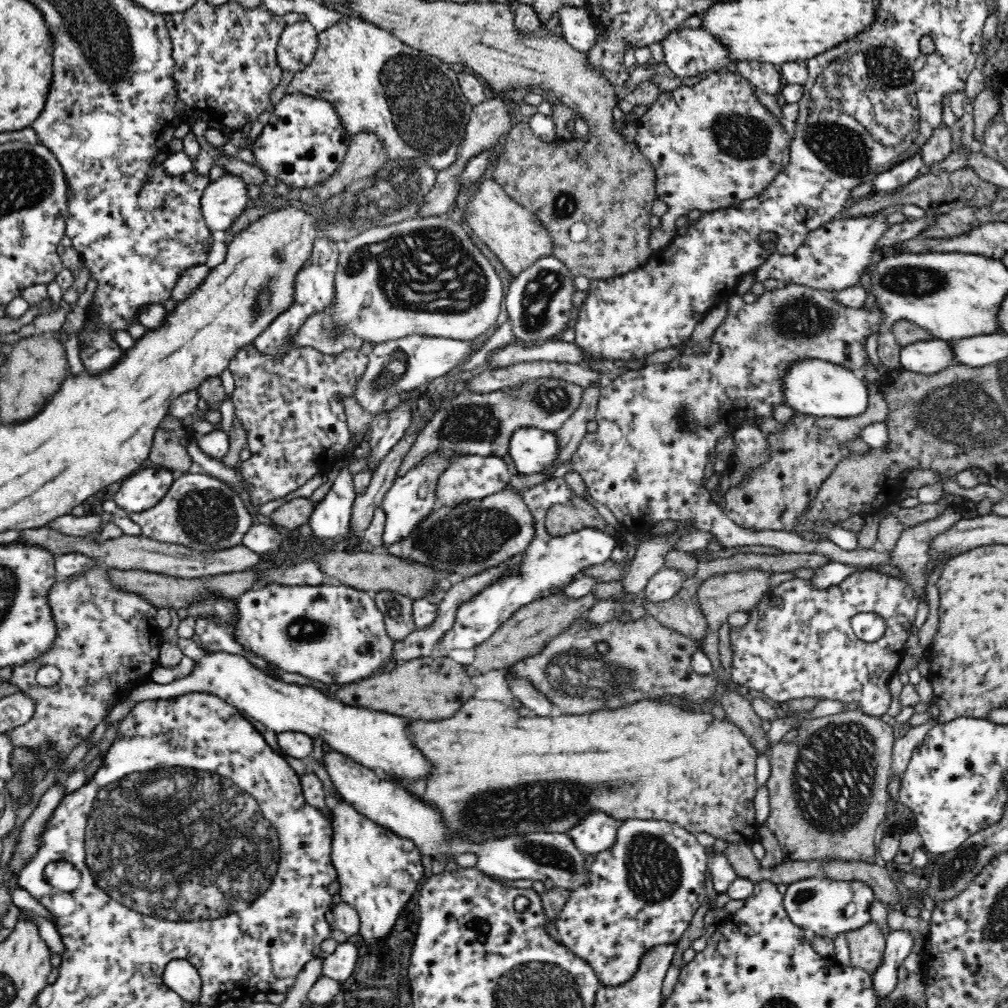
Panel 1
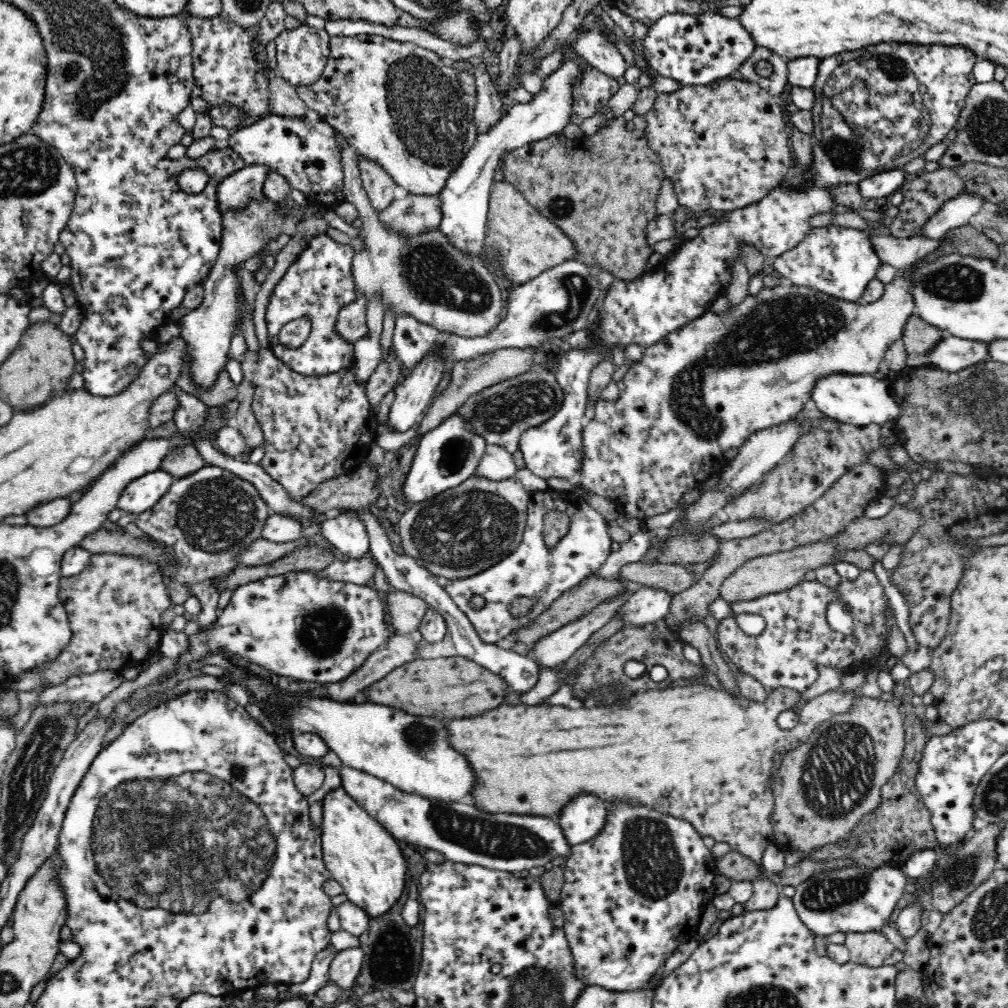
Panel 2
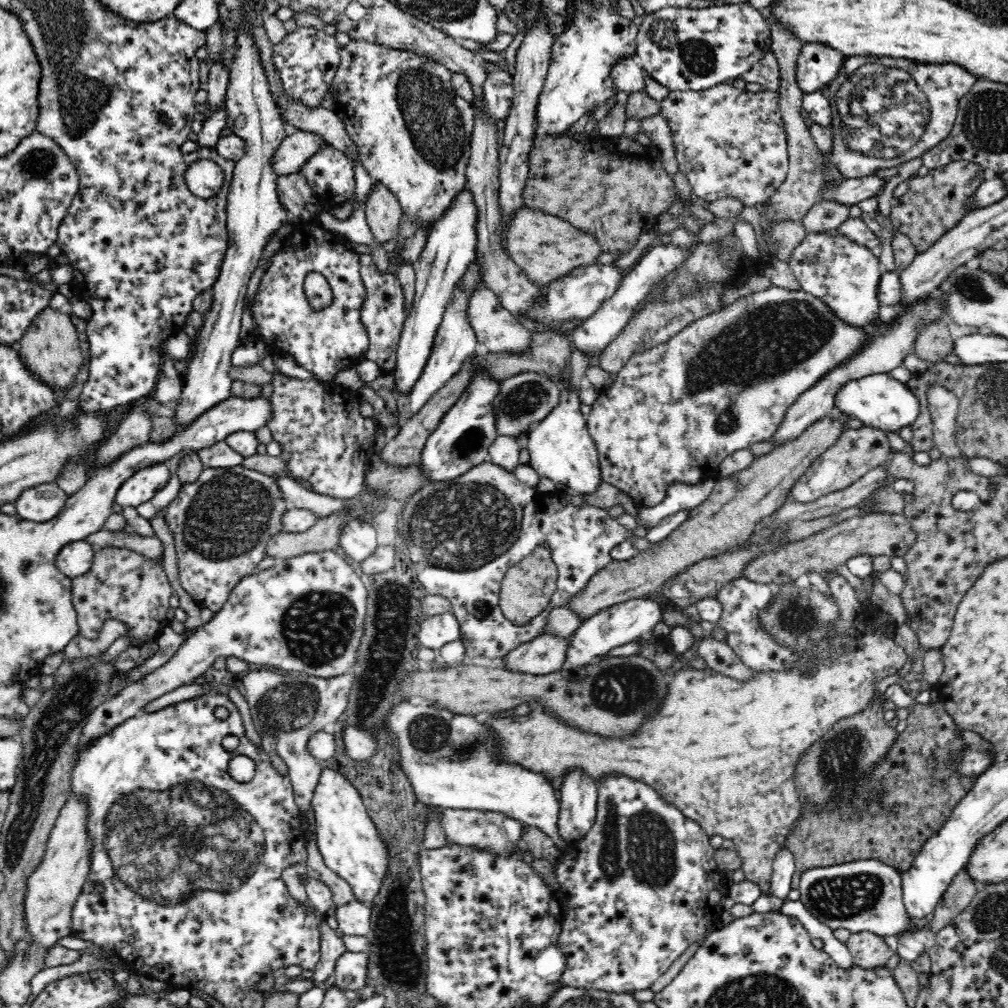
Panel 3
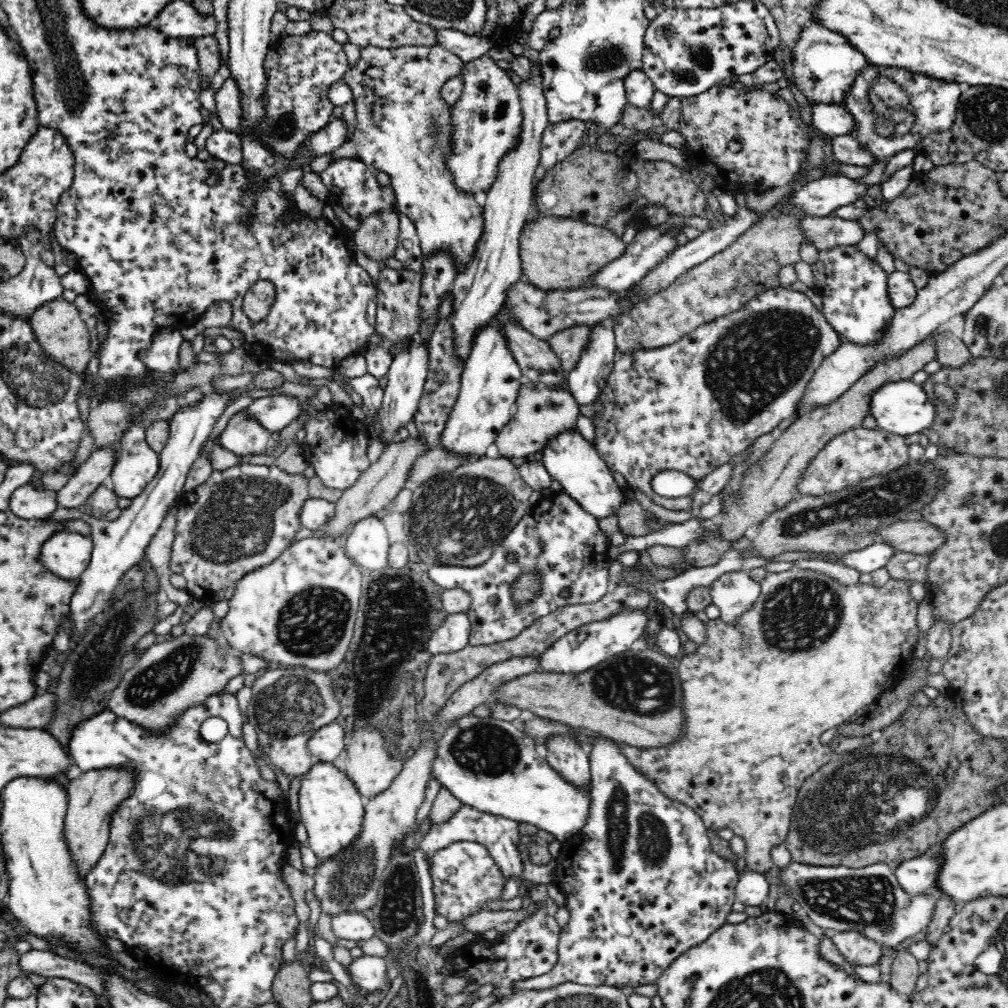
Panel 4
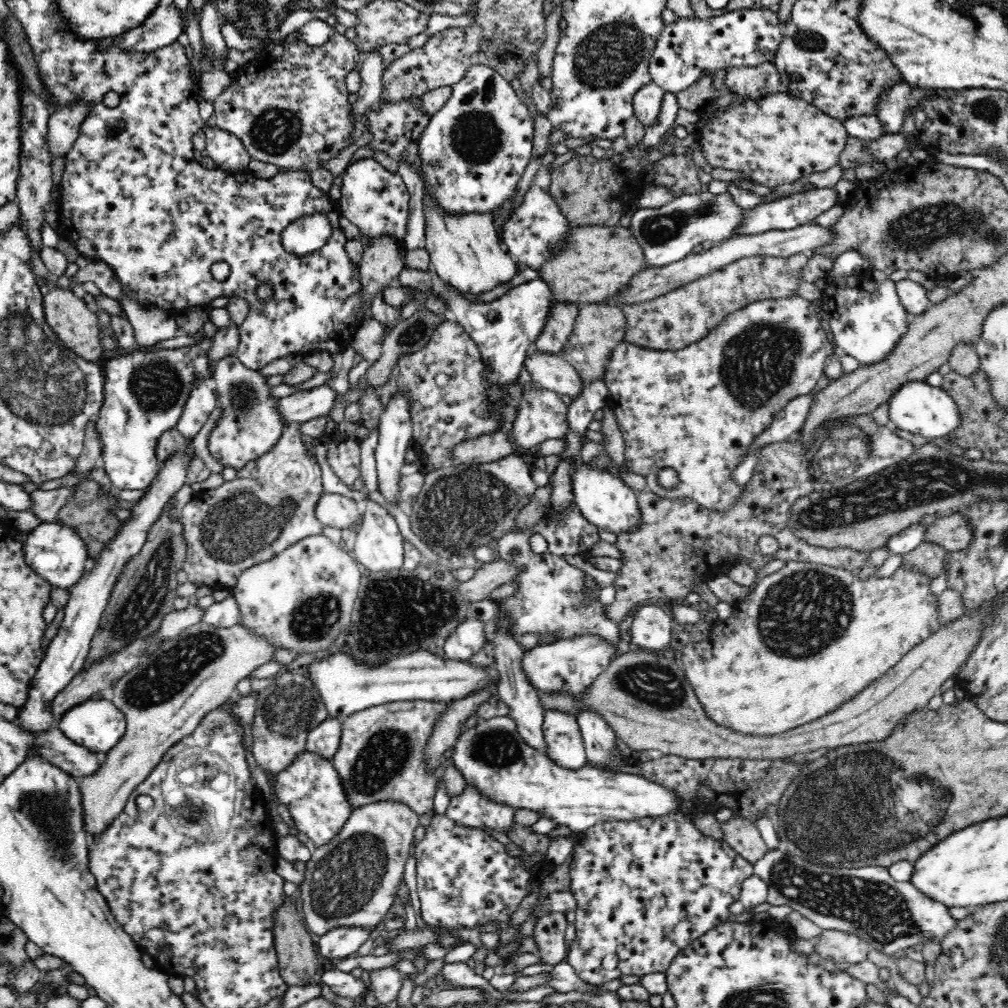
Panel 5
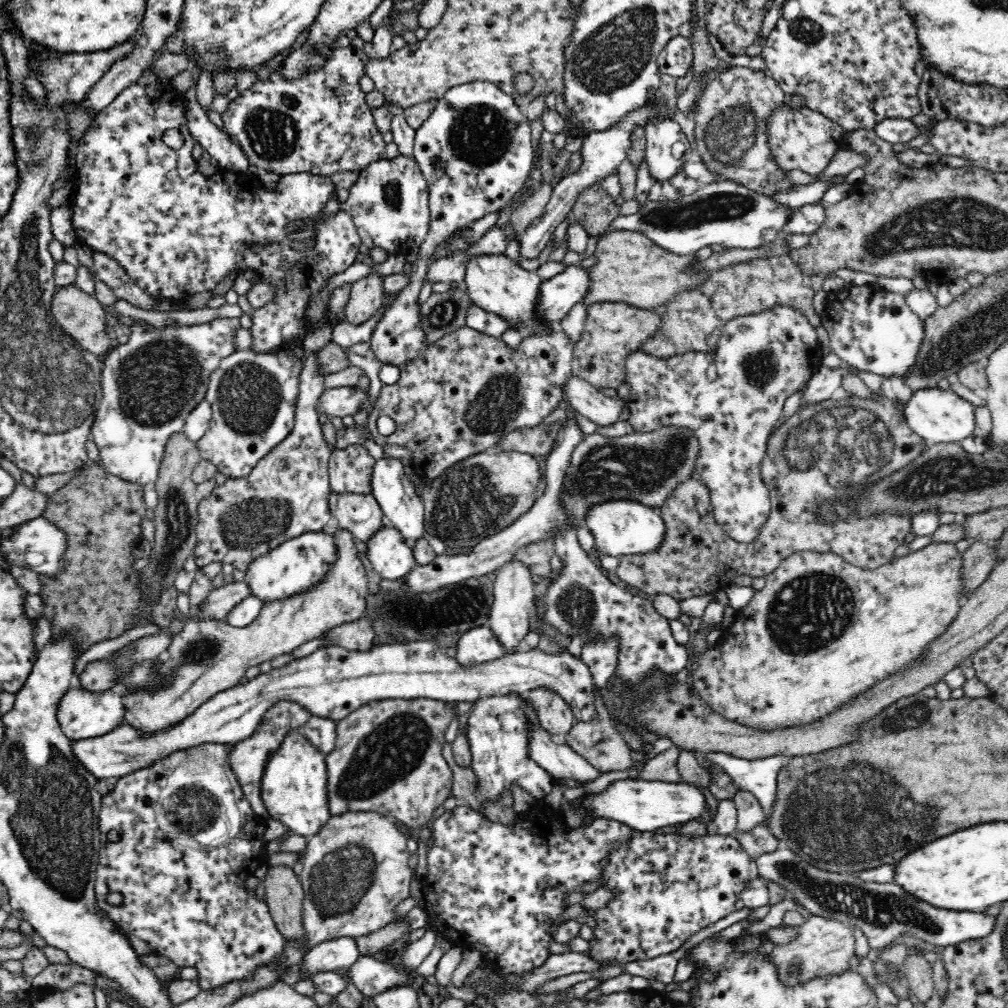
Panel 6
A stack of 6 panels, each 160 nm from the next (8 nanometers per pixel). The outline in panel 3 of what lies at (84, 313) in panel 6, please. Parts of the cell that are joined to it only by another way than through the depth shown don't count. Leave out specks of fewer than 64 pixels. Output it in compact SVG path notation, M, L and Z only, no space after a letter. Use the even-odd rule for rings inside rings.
M47 307L40 312L39 316L36 316L30 327L26 329L24 336L16 344L20 348L18 350L20 359L32 377L36 377L44 385L52 387L52 390L73 385L83 356L78 333L65 309L58 311Z

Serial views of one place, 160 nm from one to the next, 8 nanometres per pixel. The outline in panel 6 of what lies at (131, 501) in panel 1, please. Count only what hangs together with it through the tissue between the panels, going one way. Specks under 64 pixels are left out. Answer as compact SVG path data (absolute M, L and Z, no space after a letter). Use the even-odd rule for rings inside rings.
M218 318L212 320L212 322L206 322L206 324L202 324L202 326L180 326L165 330L156 327L144 329L144 327L138 327L137 322L134 320L130 320L128 323L130 326L128 331L129 341L124 345L116 347L109 354L101 358L104 363L103 369L101 370L100 386L102 398L99 400L96 407L95 419L91 426L91 439L96 443L98 448L101 459L100 464L102 464L108 473L112 473L112 475L124 481L140 484L140 486L142 486L156 482L168 438L176 432L181 432L184 426L184 420L186 420L186 416L190 414L190 410L192 410L202 398L205 398L208 383L210 382L210 374L218 368L220 360L230 356L230 354L234 352L234 332L236 332L236 328L240 328L240 320L239 318Z

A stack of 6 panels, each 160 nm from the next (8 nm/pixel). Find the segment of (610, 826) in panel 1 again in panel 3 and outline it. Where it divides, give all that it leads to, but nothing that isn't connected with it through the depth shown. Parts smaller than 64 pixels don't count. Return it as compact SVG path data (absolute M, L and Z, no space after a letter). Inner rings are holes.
M580 769L570 771L558 792L560 805L556 826L565 842L581 839L596 822L598 782L590 780Z

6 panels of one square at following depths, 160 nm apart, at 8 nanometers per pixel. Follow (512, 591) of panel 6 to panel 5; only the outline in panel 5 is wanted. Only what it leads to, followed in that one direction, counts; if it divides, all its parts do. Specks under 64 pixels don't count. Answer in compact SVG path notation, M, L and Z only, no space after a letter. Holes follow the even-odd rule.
M502 627L497 628L497 635L492 640L494 655L496 655L496 664L493 669L496 676L498 676L497 694L510 708L509 718L514 719L516 722L518 733L524 738L526 744L545 751L546 741L544 741L543 736L545 710L540 705L538 690L528 681L528 676L526 676L524 669L522 669L525 650L522 649L522 645L518 641L518 638L514 638L514 635L506 633Z

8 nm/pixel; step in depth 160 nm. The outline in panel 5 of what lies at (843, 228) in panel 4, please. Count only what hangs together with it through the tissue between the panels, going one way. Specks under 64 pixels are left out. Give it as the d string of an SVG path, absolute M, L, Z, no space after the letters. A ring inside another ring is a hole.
M816 222L807 223L790 230L767 230L763 234L754 234L754 236L740 236L740 238L733 238L723 241L718 246L713 246L710 250L703 250L698 254L690 254L684 259L661 266L648 267L640 271L630 280L626 286L620 288L620 292L614 294L610 300L602 302L604 306L612 306L613 308L622 308L624 306L636 306L637 304L648 302L665 295L667 292L676 290L700 278L706 274L712 274L720 268L724 268L726 264L734 262L743 257L755 255L768 255L772 257L789 258L790 256L799 253L811 253L818 248L830 246L834 242L834 235L832 235L831 228L822 227ZM558 301L550 302L550 304L551 312L533 348L550 354L561 354L583 305L578 302Z

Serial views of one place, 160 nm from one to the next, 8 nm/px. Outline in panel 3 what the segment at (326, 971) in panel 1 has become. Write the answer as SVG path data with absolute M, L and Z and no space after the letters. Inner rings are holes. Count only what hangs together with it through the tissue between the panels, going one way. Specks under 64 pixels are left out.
M347 950L342 956L338 956L330 984L345 990L350 995L360 988L364 988L367 960L368 952L350 952Z

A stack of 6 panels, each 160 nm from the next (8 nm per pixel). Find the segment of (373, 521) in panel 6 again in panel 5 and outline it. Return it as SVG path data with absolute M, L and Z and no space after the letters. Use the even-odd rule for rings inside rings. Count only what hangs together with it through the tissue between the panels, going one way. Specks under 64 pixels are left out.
M322 493L314 508L314 515L322 526L344 529L358 520L362 507L346 496Z

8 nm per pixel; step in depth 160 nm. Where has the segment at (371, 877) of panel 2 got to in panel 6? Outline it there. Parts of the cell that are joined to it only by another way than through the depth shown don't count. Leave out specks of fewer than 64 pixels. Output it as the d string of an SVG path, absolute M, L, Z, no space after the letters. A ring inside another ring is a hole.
M299 730L290 732L266 763L262 799L271 818L280 820L296 835L314 836L332 816L328 801L326 755L312 746Z

